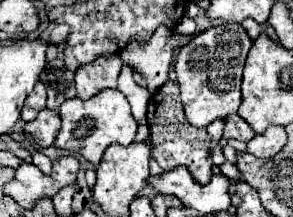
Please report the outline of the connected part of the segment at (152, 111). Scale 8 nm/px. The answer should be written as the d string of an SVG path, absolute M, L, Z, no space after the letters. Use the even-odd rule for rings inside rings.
M166 82L162 90L152 94L150 104L148 104L148 126L150 126L150 140L154 144L154 158L164 170L172 170L176 166L186 166L188 172L192 174L194 182L206 184L212 178L212 162L210 162L210 152L222 138L224 130L224 120L216 120L208 124L206 128L194 128L188 124L182 104L178 98L178 84L176 82Z

